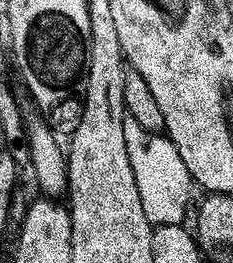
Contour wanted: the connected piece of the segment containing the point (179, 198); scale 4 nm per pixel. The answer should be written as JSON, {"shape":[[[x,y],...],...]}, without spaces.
{"shape":[[[131,115],[124,117],[124,145],[128,145],[128,161],[132,165],[132,177],[136,177],[136,189],[140,193],[140,205],[144,205],[144,213],[151,225],[172,225],[185,220],[186,210],[190,207],[190,187],[192,180],[188,173],[188,165],[184,165],[184,157],[176,149],[176,145],[165,134],[144,129]]]}

